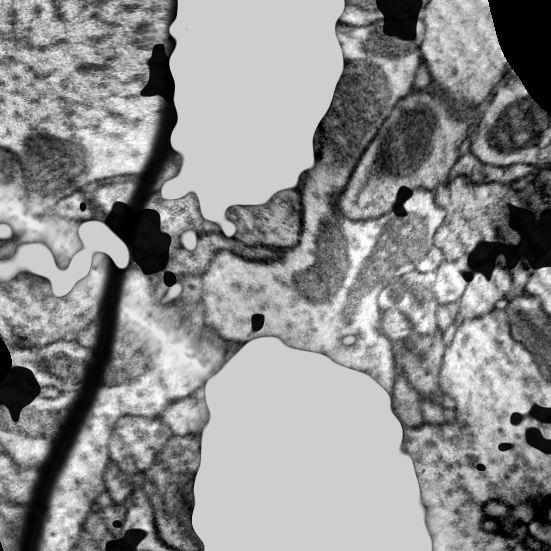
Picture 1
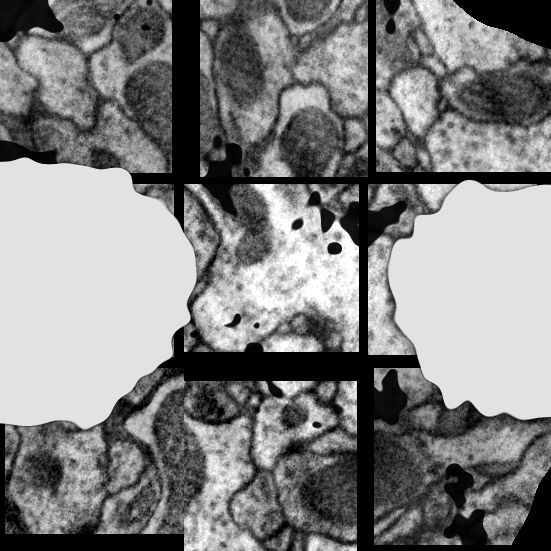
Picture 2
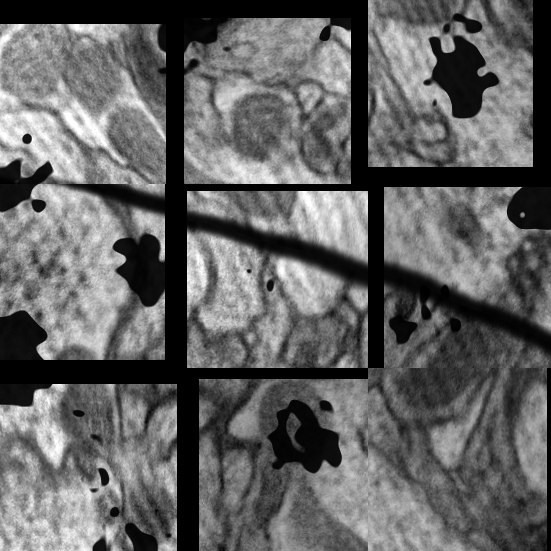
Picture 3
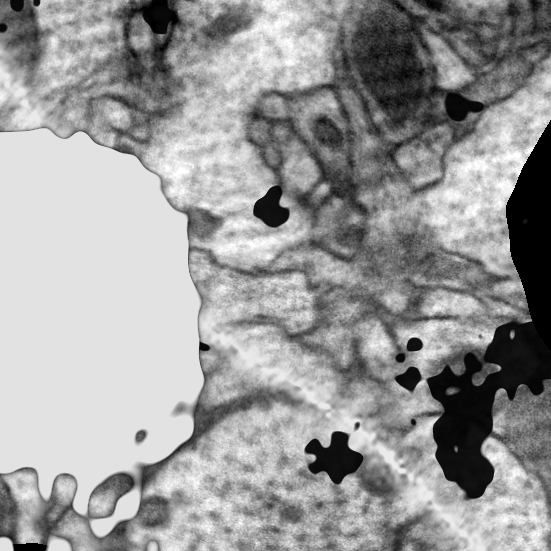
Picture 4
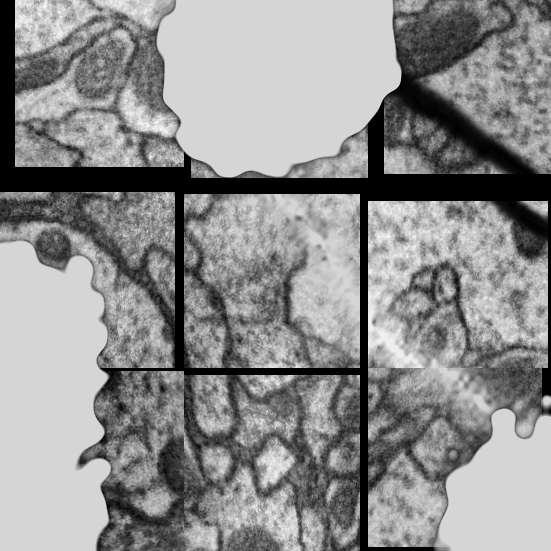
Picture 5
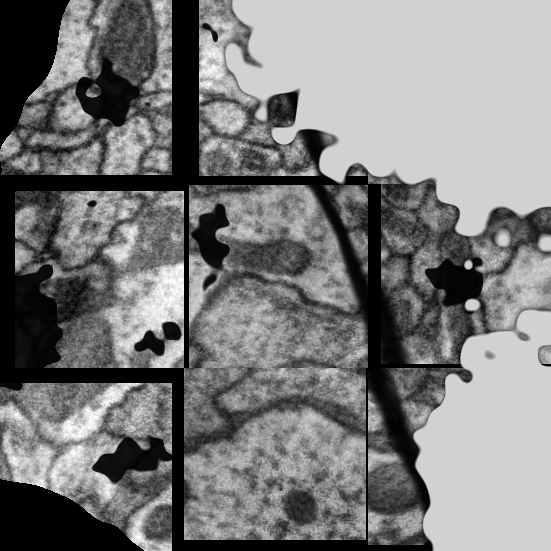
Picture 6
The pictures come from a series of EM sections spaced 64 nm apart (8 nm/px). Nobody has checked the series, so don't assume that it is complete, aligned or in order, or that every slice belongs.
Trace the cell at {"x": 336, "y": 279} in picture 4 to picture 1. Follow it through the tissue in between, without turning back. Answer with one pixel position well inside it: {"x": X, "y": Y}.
{"x": 192, "y": 259}

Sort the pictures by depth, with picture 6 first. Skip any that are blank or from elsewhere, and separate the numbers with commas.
6, 5, 4, 3, 2, 1

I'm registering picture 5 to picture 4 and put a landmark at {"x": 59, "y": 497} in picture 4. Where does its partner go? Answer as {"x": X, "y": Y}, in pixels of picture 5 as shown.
{"x": 59, "y": 128}

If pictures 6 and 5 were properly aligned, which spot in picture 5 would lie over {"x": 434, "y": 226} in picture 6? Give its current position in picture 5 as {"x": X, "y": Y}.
{"x": 433, "y": 380}

